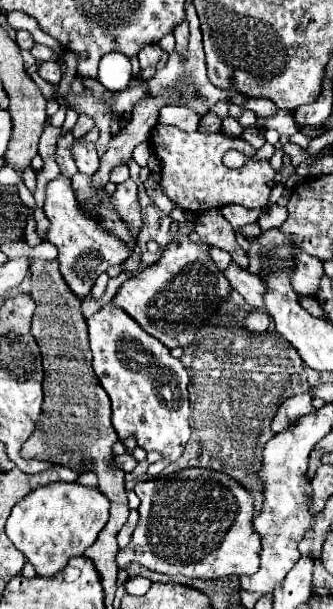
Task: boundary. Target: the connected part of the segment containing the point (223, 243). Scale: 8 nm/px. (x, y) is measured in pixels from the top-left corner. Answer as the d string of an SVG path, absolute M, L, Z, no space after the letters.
M208 211L200 217L200 221L194 223L194 231L200 235L200 241L220 247L232 255L234 261L240 263L240 267L248 269L248 255L242 251L242 247L236 243L236 235L232 225L222 217L220 211Z

